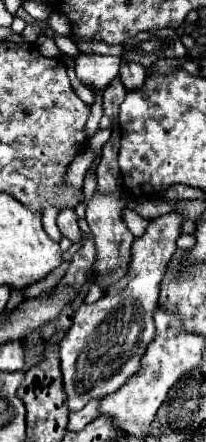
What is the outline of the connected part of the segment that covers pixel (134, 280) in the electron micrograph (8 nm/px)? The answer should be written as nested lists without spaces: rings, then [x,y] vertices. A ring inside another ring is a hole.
[[[167,213],[153,219],[141,237],[135,237],[131,249],[129,273],[109,287],[95,303],[81,303],[75,311],[73,325],[59,347],[59,361],[63,373],[63,391],[69,411],[83,409],[91,399],[103,399],[121,389],[129,375],[141,365],[145,347],[155,337],[153,313],[159,301],[159,285],[165,269],[177,251],[175,239],[179,237],[179,213]]]

